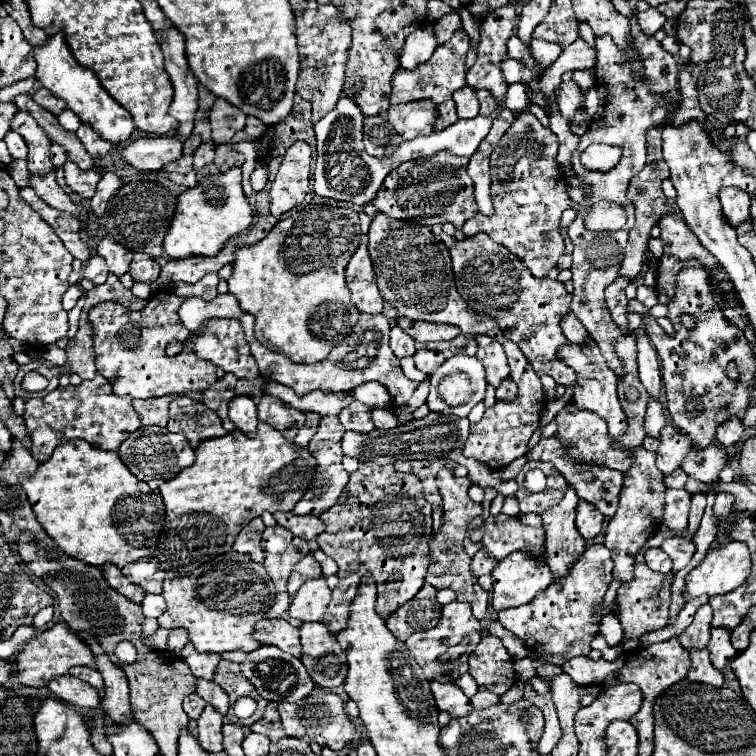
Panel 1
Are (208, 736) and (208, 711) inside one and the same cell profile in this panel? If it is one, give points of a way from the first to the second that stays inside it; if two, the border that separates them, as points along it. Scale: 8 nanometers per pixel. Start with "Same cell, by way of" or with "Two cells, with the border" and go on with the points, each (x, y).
Same cell, by way of (203, 725)

